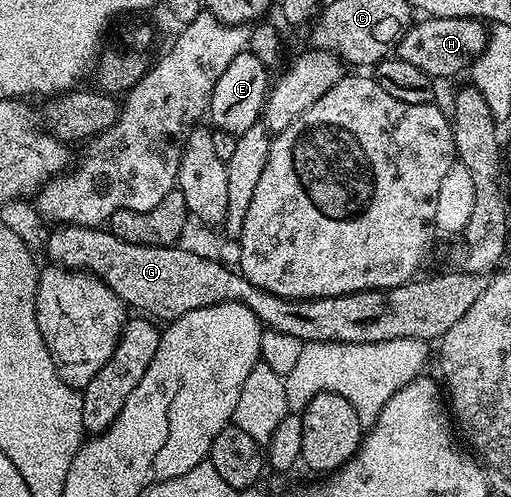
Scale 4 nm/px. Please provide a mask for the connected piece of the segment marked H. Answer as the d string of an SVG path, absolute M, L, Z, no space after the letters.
M445 17L412 22L397 44L397 57L401 61L409 61L409 65L421 69L421 73L430 75L432 80L451 79L468 70L476 57L485 49L489 27L482 19L462 19L461 17Z

